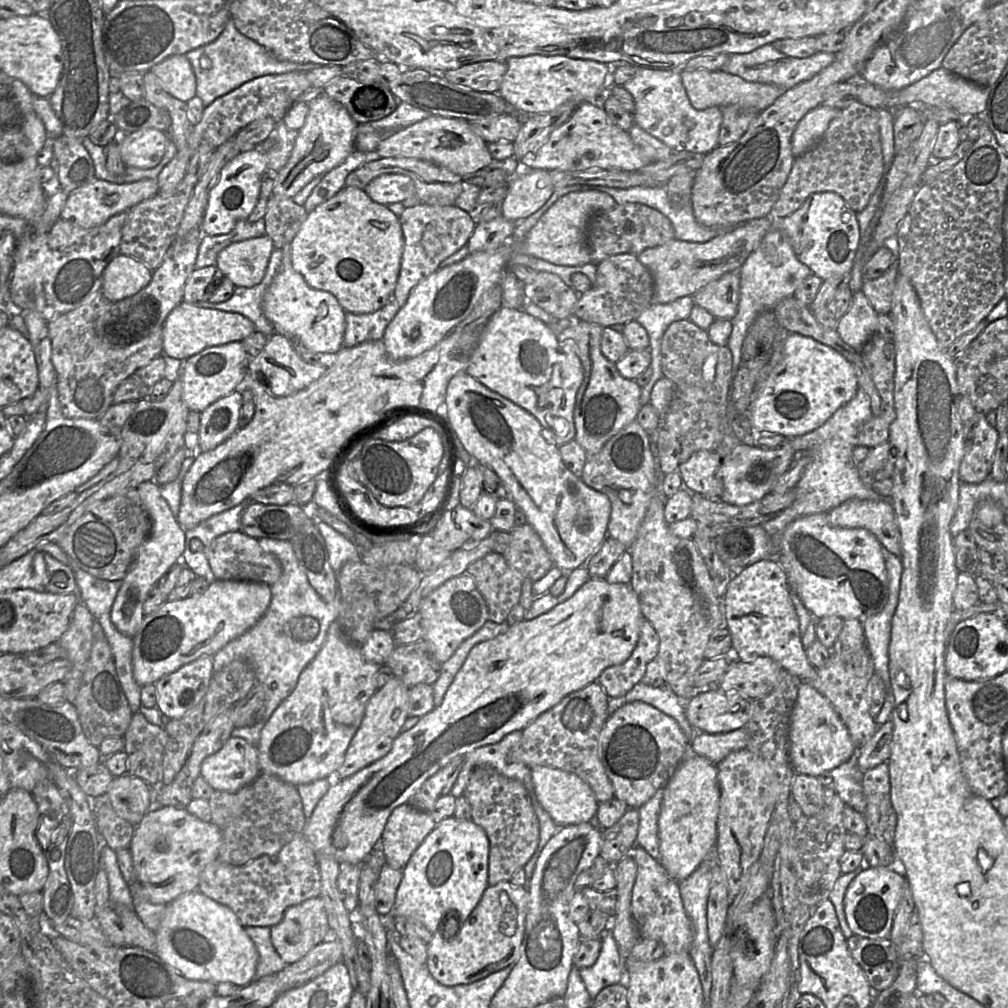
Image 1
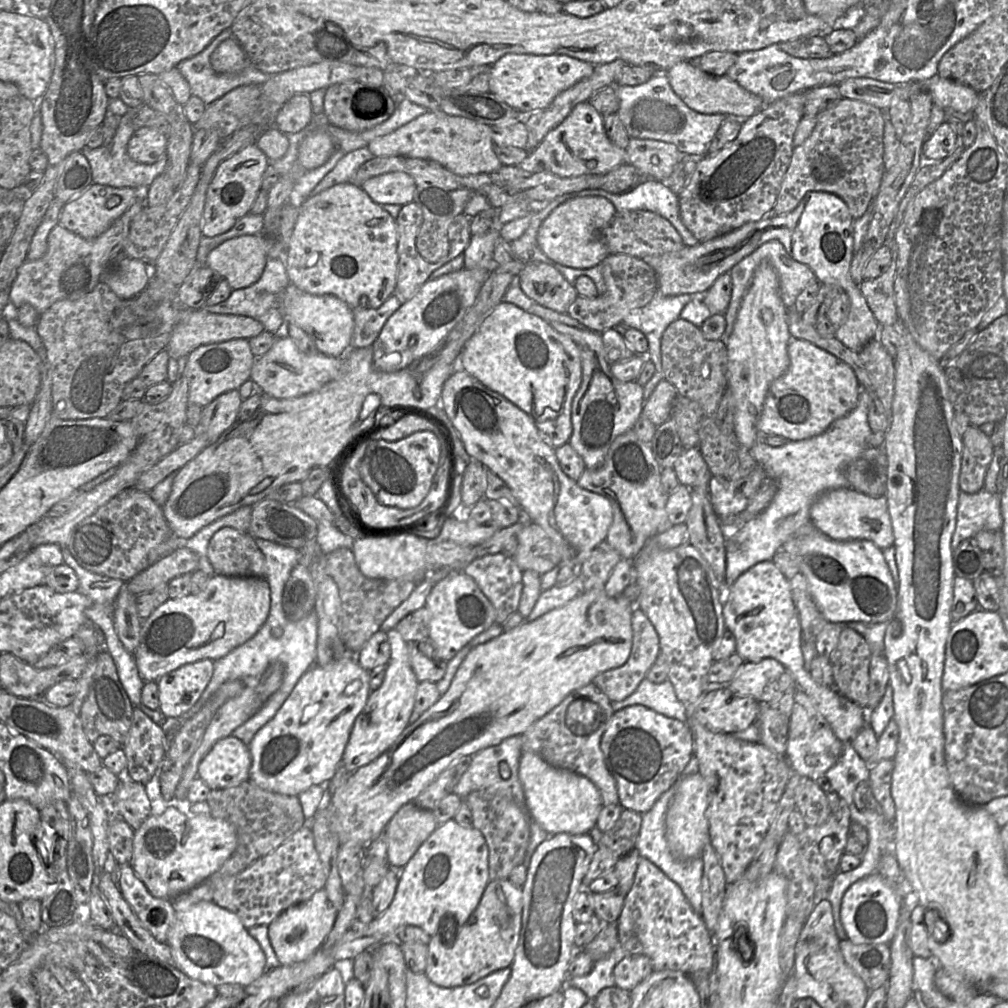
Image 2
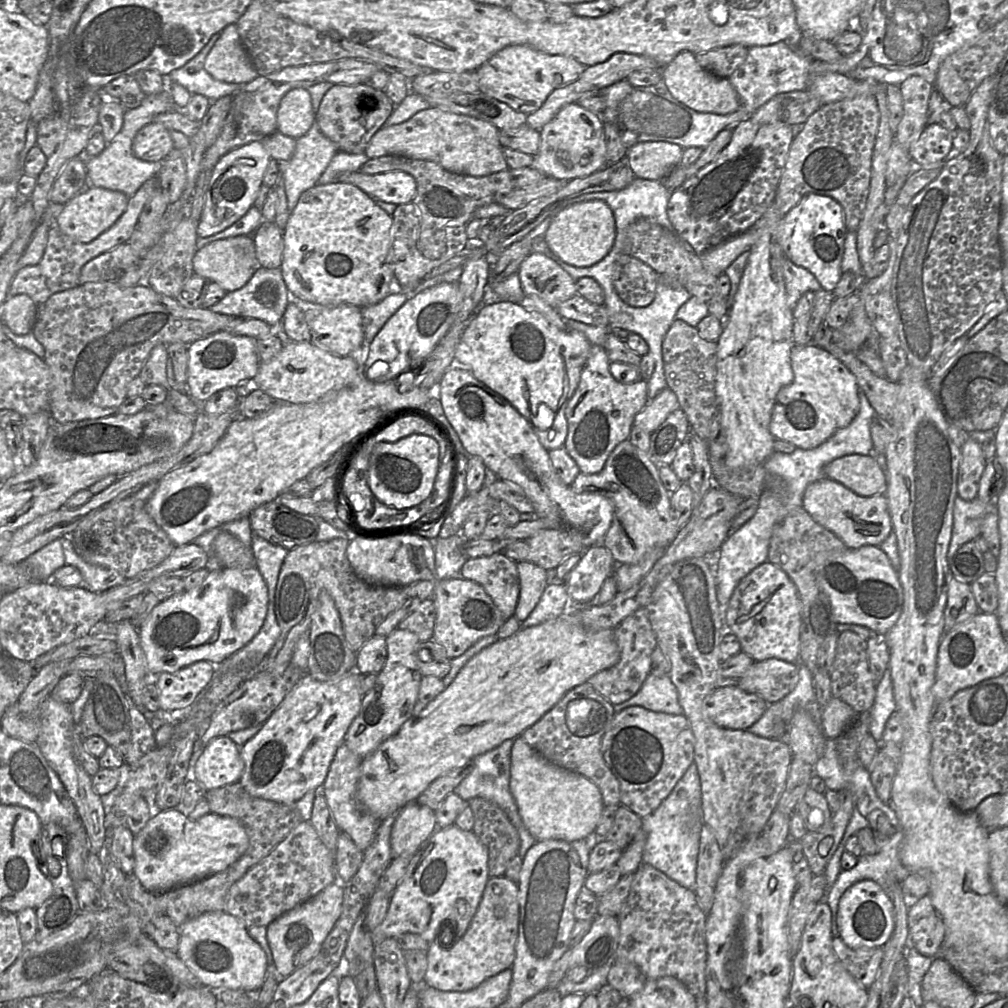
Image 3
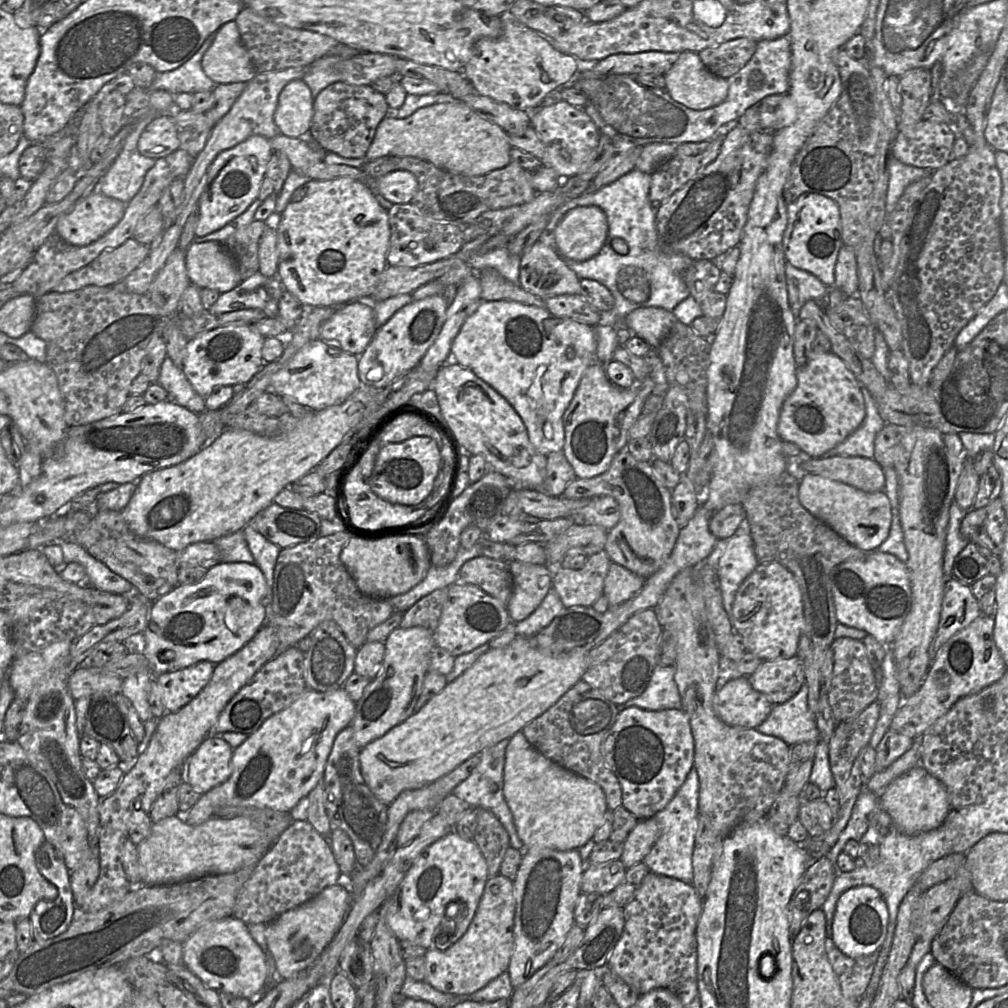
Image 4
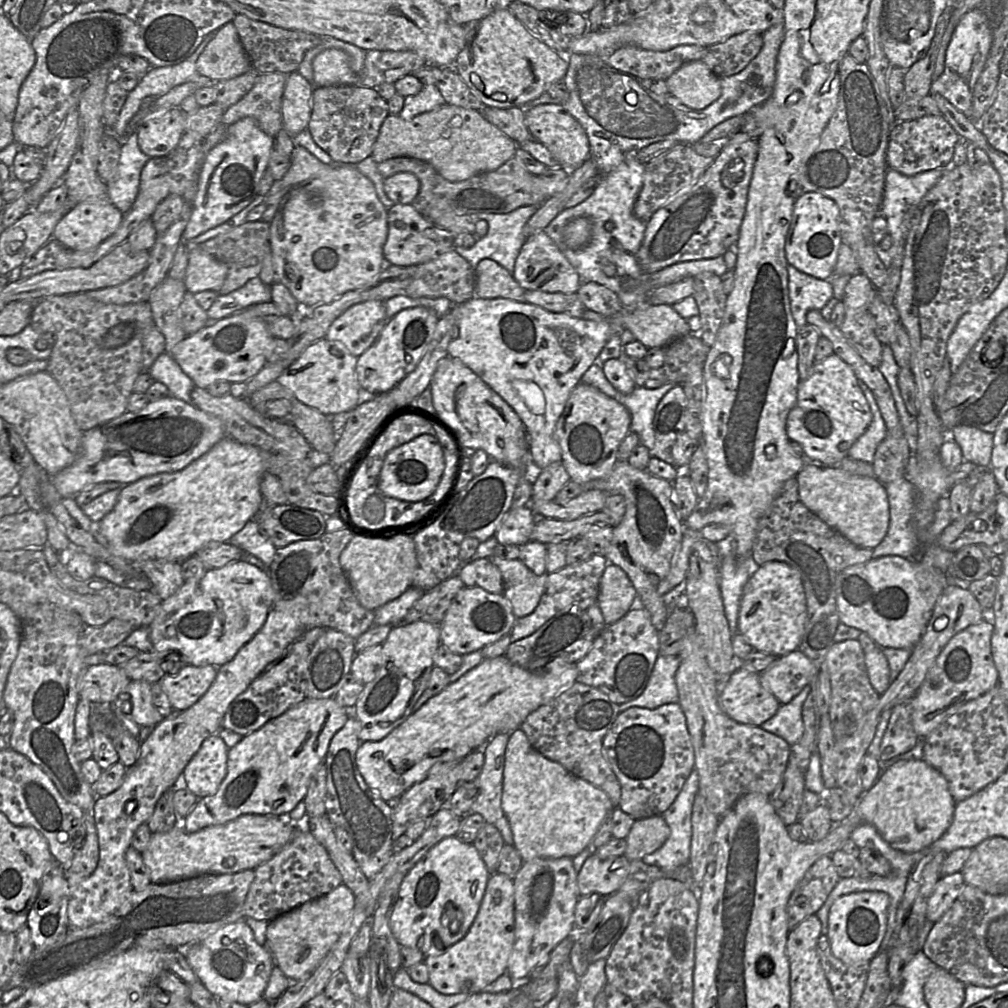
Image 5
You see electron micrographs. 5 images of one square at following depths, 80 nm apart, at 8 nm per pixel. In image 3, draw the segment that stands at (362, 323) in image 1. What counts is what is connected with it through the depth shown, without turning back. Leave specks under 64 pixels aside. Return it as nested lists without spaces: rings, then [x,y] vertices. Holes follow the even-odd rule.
[[[391,292],[377,304],[362,309],[365,344],[370,344],[389,318],[409,299],[402,292]]]

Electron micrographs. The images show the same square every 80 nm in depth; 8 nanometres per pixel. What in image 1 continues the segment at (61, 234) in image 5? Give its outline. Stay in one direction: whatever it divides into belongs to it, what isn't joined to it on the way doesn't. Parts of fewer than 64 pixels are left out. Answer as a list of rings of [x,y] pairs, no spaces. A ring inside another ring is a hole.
[[[95,178],[91,183],[69,194],[61,211],[60,219],[75,223],[82,228],[95,228],[106,223],[111,217],[127,212],[133,206],[157,193],[157,179],[143,179],[120,185]]]

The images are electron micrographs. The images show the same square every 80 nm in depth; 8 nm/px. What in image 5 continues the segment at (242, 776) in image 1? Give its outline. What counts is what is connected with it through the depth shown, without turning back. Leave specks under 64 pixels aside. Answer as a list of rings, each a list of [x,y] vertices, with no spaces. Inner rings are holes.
[[[219,733],[210,735],[184,768],[181,782],[198,798],[215,794],[227,774],[228,751]]]

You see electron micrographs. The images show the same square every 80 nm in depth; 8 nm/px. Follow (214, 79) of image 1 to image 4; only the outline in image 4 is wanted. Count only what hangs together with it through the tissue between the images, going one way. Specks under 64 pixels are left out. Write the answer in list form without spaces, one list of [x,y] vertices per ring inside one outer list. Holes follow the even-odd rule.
[[[216,32],[209,35],[198,51],[177,69],[157,73],[148,92],[166,90],[171,94],[211,91],[216,84],[205,74],[201,61],[205,52],[216,38]]]

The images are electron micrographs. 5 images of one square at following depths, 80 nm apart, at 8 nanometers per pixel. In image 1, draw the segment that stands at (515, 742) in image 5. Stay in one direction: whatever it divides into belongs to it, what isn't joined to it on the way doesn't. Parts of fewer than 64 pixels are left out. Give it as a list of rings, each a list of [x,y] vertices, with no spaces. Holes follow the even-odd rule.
[[[535,765],[530,768],[537,800],[557,825],[574,825],[594,818],[599,802],[583,779],[572,772],[551,766]]]

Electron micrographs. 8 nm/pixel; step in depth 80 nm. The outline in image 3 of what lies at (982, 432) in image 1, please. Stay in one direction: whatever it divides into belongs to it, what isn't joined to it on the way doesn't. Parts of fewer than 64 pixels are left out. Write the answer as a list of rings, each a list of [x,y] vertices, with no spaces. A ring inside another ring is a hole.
[[[968,436],[962,448],[962,459],[958,473],[958,496],[966,501],[977,497],[980,479],[985,470],[987,459],[982,444]]]

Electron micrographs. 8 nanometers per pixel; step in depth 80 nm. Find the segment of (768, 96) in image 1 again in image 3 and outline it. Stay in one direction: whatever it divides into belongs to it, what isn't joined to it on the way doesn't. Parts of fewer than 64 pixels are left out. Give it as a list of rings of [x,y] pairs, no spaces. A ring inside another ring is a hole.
[[[692,52],[678,53],[670,63],[661,68],[662,80],[670,94],[689,108],[698,112],[724,115],[739,107],[739,96],[728,78],[720,78],[704,70]]]

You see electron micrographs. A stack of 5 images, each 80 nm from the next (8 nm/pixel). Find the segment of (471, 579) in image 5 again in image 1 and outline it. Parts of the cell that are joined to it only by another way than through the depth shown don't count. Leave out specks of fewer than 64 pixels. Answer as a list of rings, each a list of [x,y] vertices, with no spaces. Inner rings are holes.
[[[490,552],[466,569],[483,596],[488,608],[488,620],[503,623],[519,602],[523,577],[509,566],[502,554]]]

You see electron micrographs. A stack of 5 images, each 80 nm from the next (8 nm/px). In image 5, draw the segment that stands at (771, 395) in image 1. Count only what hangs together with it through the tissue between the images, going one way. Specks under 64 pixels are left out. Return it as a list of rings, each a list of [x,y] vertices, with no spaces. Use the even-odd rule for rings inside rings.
[[[835,353],[815,362],[810,375],[799,383],[797,402],[788,414],[786,432],[797,441],[805,455],[829,467],[838,467],[848,456],[854,442],[867,430],[873,419],[870,406],[849,364]]]

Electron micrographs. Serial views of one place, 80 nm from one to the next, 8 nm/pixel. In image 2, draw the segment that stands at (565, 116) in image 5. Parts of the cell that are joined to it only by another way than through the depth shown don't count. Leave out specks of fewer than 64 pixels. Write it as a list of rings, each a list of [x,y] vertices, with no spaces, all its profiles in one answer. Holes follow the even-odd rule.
[[[587,101],[577,104],[562,123],[549,131],[519,167],[529,174],[546,171],[569,178],[586,174],[605,175],[626,162],[626,150],[610,141],[604,129],[603,116]]]

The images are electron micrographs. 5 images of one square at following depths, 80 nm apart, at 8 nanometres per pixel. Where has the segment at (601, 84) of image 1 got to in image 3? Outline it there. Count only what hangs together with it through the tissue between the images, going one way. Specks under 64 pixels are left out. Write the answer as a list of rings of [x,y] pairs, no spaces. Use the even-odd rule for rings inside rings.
[[[511,45],[494,54],[476,72],[480,92],[529,115],[538,110],[555,89],[577,80],[585,68],[570,56],[546,54],[527,45]]]

